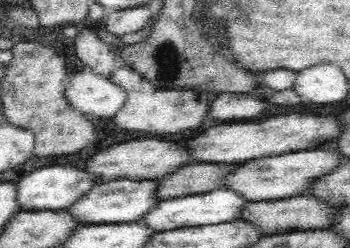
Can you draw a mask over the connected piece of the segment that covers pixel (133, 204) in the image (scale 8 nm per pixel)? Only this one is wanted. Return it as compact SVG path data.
M113 180L91 188L64 211L83 225L137 222L142 213L152 209L158 203L159 200L154 198L154 192L154 180Z

